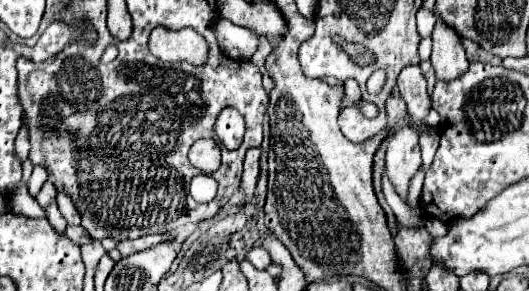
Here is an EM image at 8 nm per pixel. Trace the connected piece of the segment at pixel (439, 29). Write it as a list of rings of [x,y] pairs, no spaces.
[[[439,16],[433,30],[433,52],[431,52],[431,64],[439,80],[453,80],[467,72],[469,62],[465,56],[465,48],[461,44],[461,36],[449,28]]]

